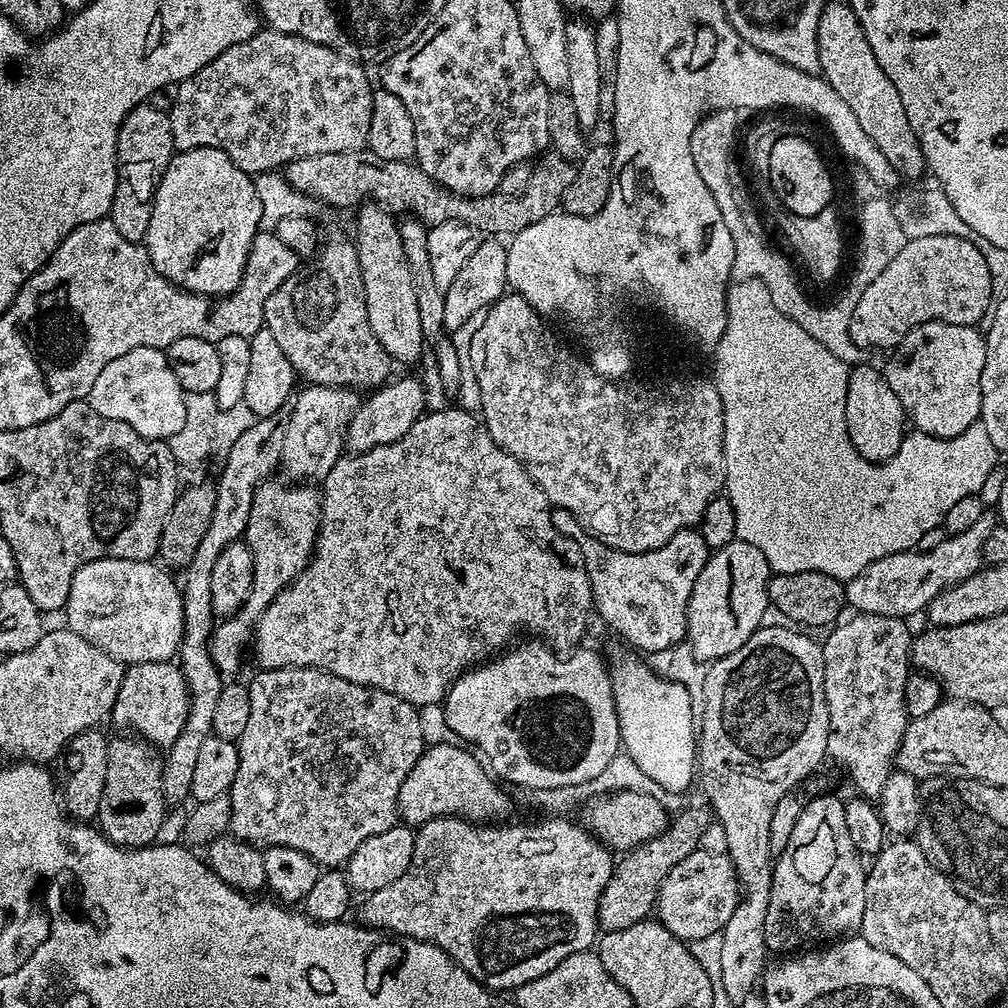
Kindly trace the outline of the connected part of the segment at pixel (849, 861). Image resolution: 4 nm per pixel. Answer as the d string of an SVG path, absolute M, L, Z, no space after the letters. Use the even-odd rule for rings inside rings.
M782 850L772 865L770 906L766 910L766 942L769 953L792 954L803 944L811 945L818 939L837 938L838 934L851 937L862 926L862 910L866 910L866 864L859 852L855 854L788 854Z

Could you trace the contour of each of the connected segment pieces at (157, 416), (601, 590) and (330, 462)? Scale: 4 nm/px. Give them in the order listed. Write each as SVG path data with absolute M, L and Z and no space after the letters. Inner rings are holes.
M139 348L114 358L103 368L94 386L90 386L86 403L102 418L126 422L147 440L167 442L186 422L185 395L178 378L174 378L174 370L170 370L167 355L158 348Z
M552 508L552 521L554 526L560 531L561 536L570 538L578 546L578 550L582 550L582 558L586 562L586 574L590 578L590 586L592 587L592 602L594 605L595 615L598 617L601 616L626 643L629 644L632 649L637 653L640 652L660 652L656 654L664 654L669 650L667 648L672 648L676 643L683 641L685 639L686 633L688 631L688 603L690 602L690 594L694 590L694 582L698 582L698 574L702 574L702 566L706 566L708 557L710 555L710 550L706 546L706 542L702 538L702 534L696 528L684 528L678 534L674 534L674 538L670 538L670 542L666 542L661 546L661 548L655 548L649 552L618 552L616 549L606 546L600 540L596 540L593 536L589 536L587 532L584 531L583 526L580 525L578 521L574 518L574 514L570 514L570 510L565 508Z
M308 384L299 392L300 389L292 400L294 410L283 439L282 472L284 470L292 482L323 482L345 451L348 423L362 400L351 388Z

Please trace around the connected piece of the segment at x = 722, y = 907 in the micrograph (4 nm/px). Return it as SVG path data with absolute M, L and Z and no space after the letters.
M697 850L682 858L678 866L668 871L664 881L660 883L654 908L657 913L660 911L658 920L666 926L666 930L670 930L672 936L677 936L679 940L685 942L693 942L720 933L726 926L726 922L730 922L730 914L734 914L738 901L740 901L740 884L736 880L736 871L728 857L706 854Z

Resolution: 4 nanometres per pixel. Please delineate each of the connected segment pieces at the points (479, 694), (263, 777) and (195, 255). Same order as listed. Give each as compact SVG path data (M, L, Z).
M539 639L525 641L525 644L509 647L483 666L461 674L448 687L448 695L442 701L444 720L449 730L457 732L465 745L475 749L505 785L517 784L520 790L579 789L579 784L580 787L586 786L598 778L622 748L609 665L604 665L599 654L591 652L587 646L567 654L557 654Z
M266 668L257 671L257 676L250 680L250 719L246 722L246 730L242 730L242 738L238 741L238 774L234 774L229 798L229 824L227 831L235 839L250 844L258 849L288 846L290 850L300 850L319 864L321 869L339 869L347 864L350 854L366 842L366 838L374 838L374 834L382 834L382 830L390 830L398 823L396 803L398 790L402 782L406 782L406 774L414 770L414 762L424 753L424 724L420 721L417 705L406 702L386 690L367 688L354 682L346 682L346 678L338 678L321 668Z
M222 150L176 152L156 187L146 241L158 274L185 292L209 298L230 295L242 282L250 246L261 231L262 206L253 177Z

